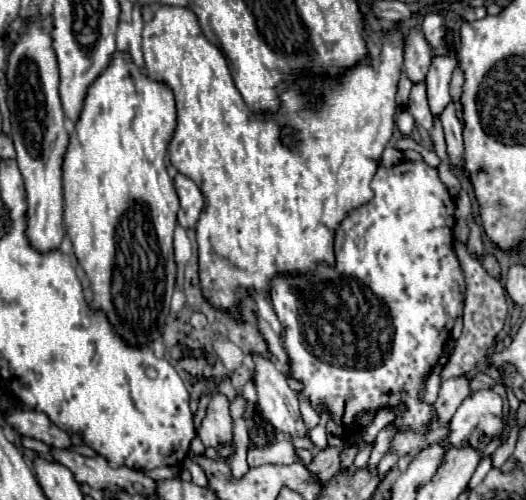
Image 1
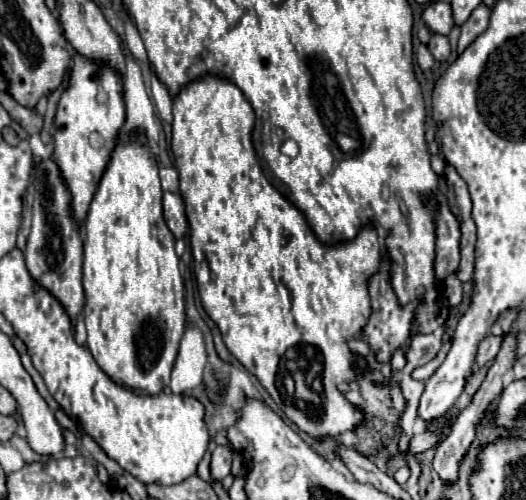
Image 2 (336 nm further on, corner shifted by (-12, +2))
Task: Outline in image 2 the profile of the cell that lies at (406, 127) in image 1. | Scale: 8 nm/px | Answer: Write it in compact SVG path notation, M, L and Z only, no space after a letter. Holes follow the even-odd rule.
M420 44L420 46L418 46L416 56L418 56L418 64L420 64L422 70L430 70L430 68L432 68L432 64L434 64L434 56L430 54L430 50L428 50L426 44Z

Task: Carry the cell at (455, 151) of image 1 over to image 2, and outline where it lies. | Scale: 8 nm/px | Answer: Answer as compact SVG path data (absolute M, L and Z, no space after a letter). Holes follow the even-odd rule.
M480 4L470 18L462 24L462 34L458 40L458 50L464 50L464 46L468 46L468 42L472 42L472 38L476 38L476 34L482 34L488 26L488 18L490 18L490 8L486 4Z

